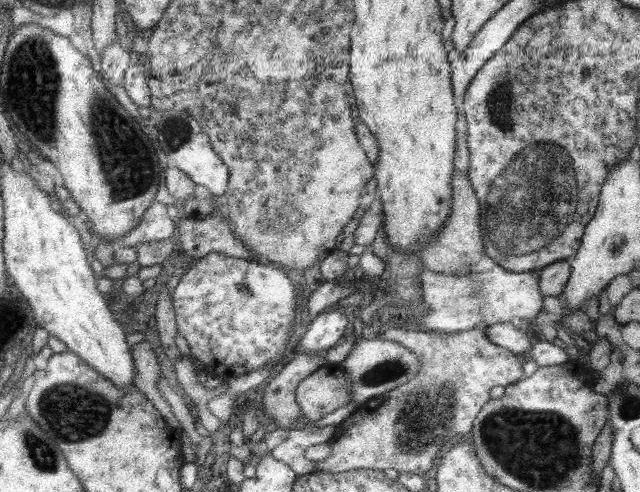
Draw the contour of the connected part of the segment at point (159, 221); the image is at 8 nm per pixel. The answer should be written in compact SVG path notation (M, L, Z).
M153 203L139 220L135 229L117 238L115 245L133 247L135 244L163 241L175 236L175 221L167 216L167 207L161 203Z

